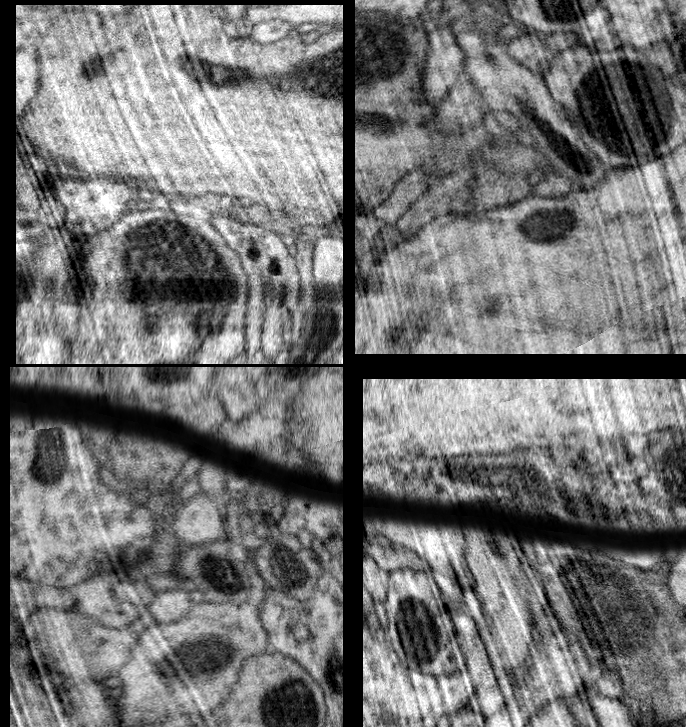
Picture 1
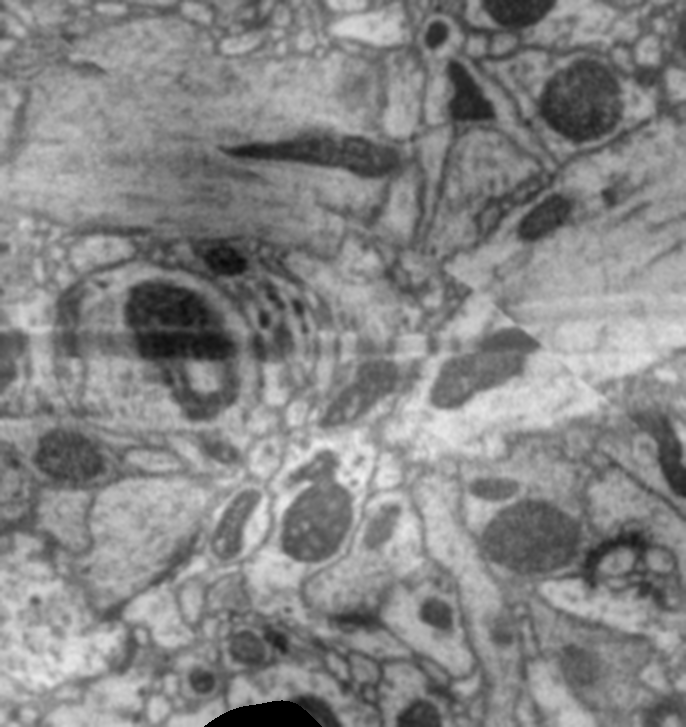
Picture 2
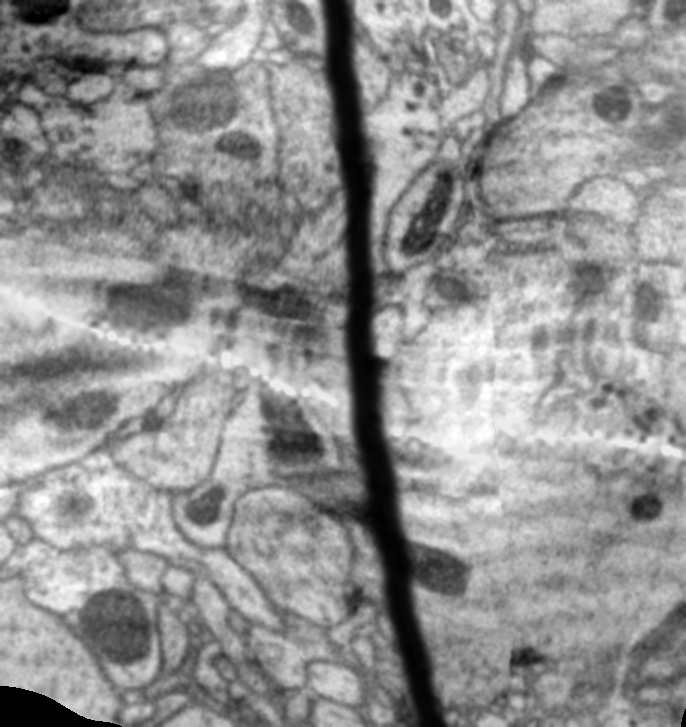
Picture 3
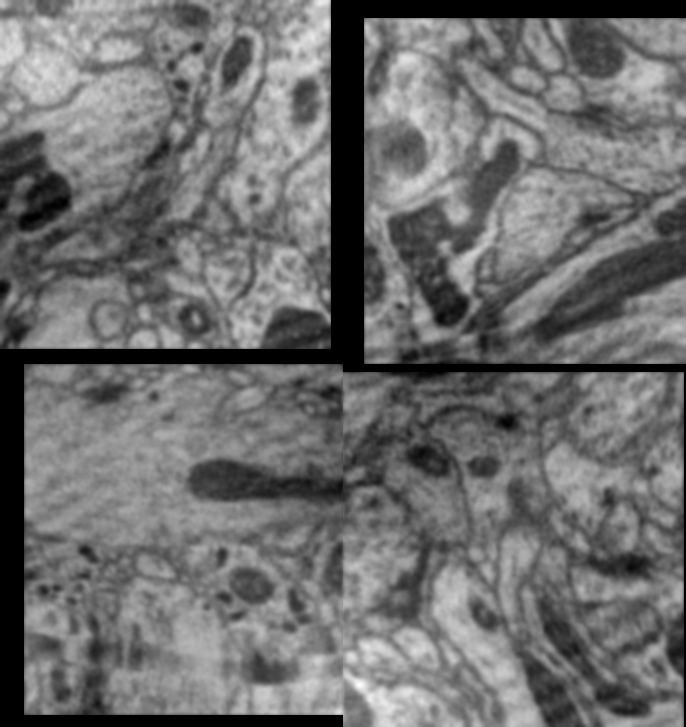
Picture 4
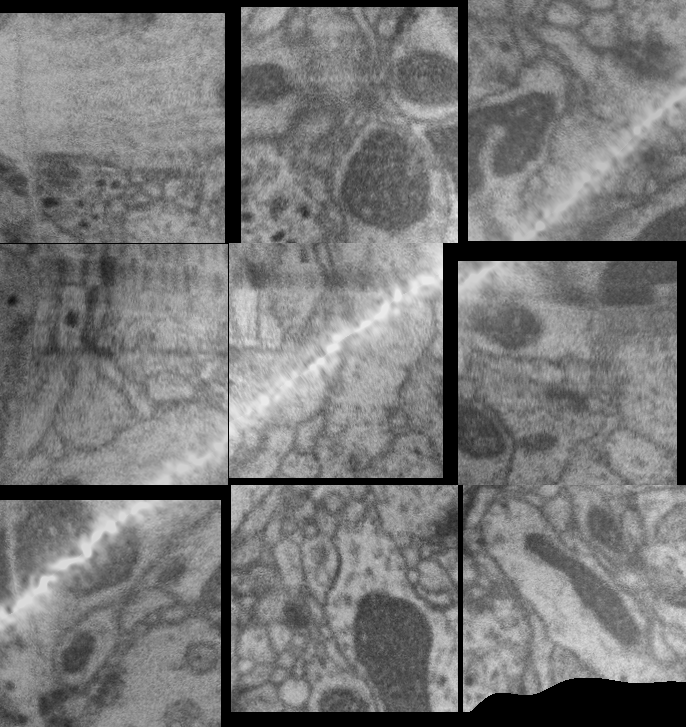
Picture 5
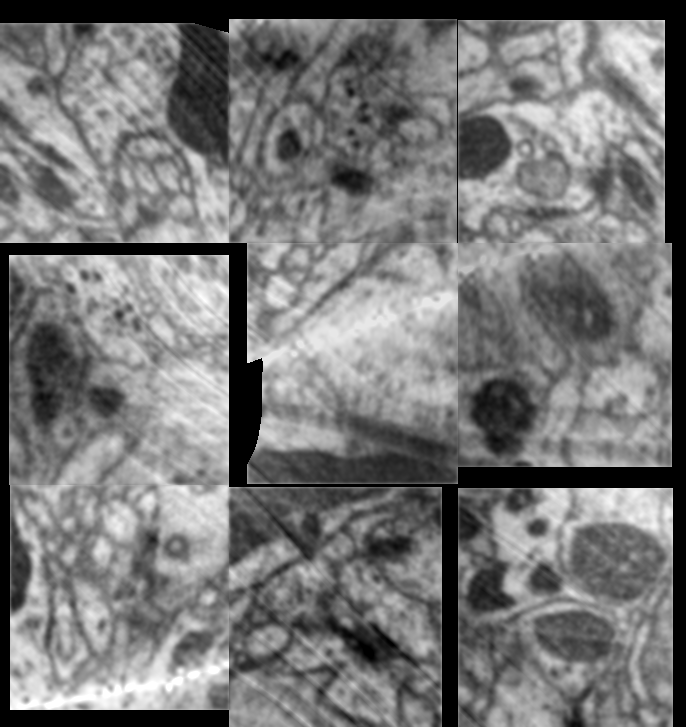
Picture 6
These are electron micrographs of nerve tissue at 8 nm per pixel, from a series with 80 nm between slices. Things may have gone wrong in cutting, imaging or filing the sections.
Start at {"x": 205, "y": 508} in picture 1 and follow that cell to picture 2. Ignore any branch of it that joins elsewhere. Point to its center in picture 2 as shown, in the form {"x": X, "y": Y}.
{"x": 157, "y": 607}

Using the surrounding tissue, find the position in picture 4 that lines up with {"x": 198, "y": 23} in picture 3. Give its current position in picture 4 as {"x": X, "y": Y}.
{"x": 551, "y": 597}

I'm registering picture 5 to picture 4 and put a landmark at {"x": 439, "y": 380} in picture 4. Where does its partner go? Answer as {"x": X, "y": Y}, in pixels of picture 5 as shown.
{"x": 499, "y": 340}

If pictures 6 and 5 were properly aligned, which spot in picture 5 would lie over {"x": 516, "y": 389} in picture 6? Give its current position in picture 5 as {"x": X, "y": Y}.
{"x": 507, "y": 342}

